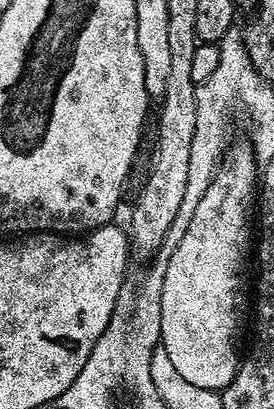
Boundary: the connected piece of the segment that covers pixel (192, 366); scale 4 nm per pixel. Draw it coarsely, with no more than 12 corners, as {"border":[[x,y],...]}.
{"border":[[225,154],[162,281],[162,349],[223,392],[242,362],[258,164]]}

